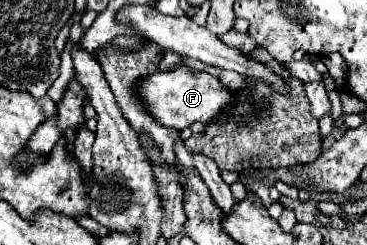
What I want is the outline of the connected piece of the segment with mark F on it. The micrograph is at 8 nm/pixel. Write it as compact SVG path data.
M178 65L178 69L168 69L166 73L154 73L154 77L146 77L146 81L138 85L138 97L142 97L142 105L150 109L150 117L154 117L160 125L176 131L190 127L194 121L214 121L230 103L230 91L216 77L204 71L192 71L186 65Z

